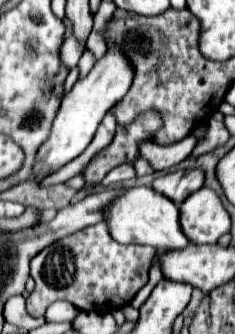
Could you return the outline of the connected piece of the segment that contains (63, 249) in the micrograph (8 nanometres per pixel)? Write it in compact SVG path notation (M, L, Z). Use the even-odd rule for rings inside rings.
M107 222L87 226L73 232L31 260L31 274L35 274L35 290L27 298L27 312L41 318L49 304L67 300L85 312L113 312L133 300L133 296L147 284L149 268L157 250L151 246L119 244L109 234Z

